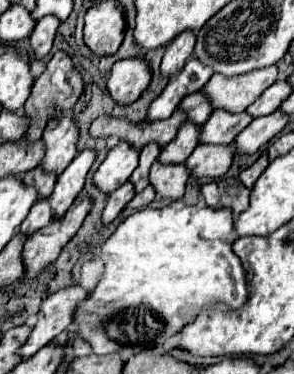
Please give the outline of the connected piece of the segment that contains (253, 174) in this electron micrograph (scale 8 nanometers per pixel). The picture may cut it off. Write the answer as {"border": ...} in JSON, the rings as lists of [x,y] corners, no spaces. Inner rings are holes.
{"border":[[[263,151],[263,153],[261,153],[261,157],[259,157],[259,159],[249,167],[249,169],[245,169],[245,171],[239,175],[241,183],[243,183],[245,187],[249,187],[249,189],[251,189],[251,187],[255,185],[255,181],[259,179],[259,175],[265,171],[265,167],[267,167],[267,165],[269,165],[269,161],[267,161],[267,153]]]}

